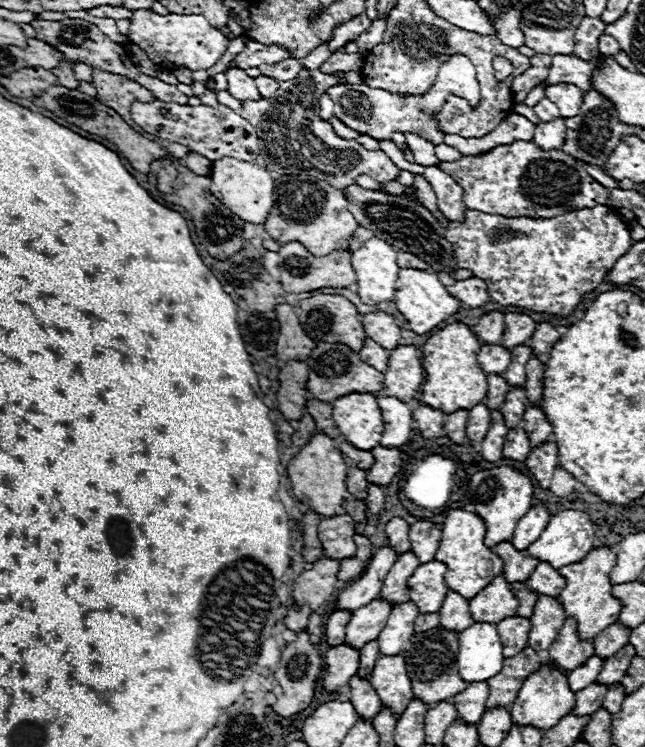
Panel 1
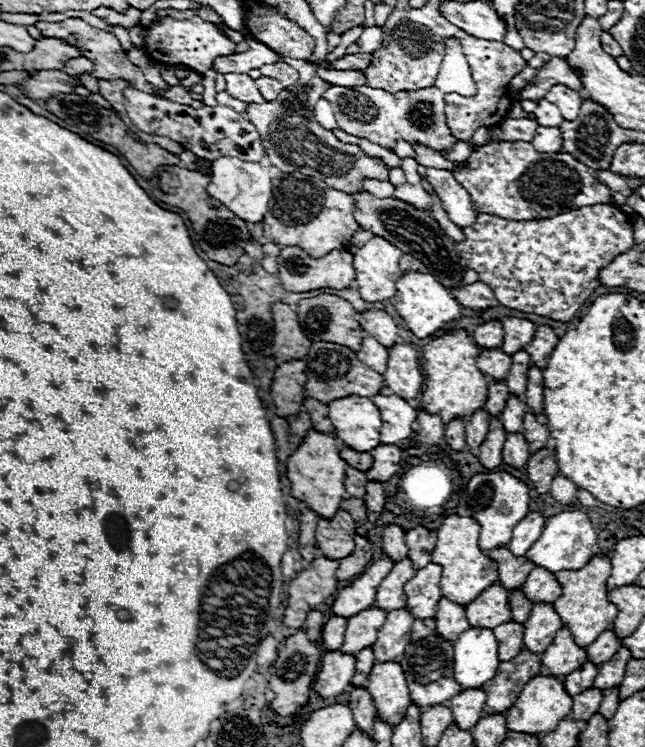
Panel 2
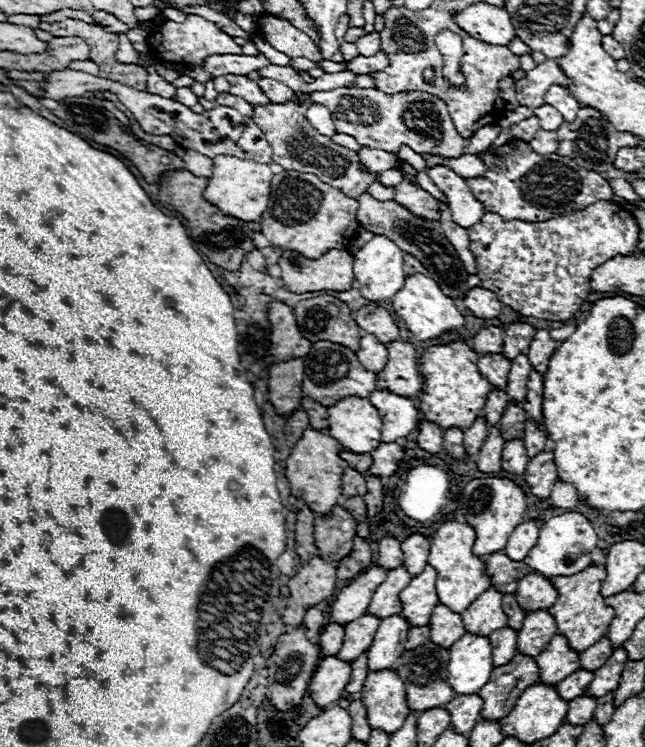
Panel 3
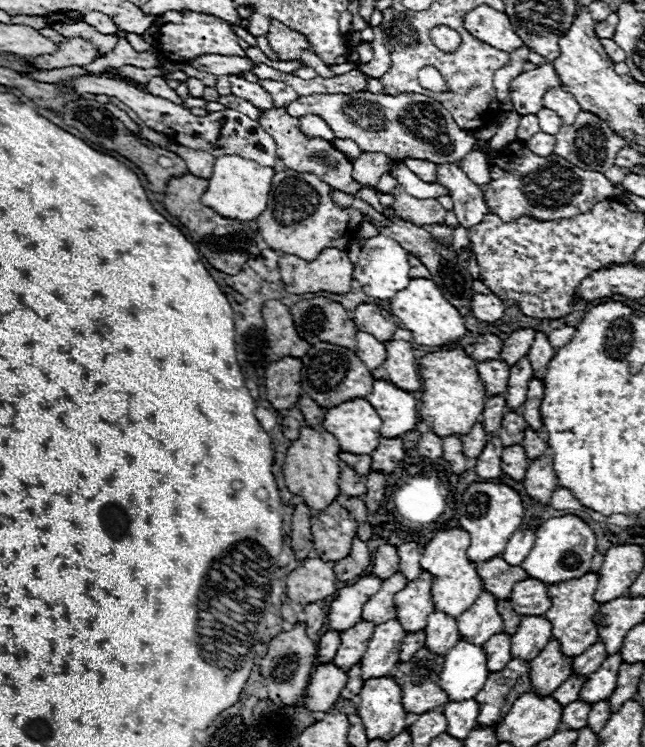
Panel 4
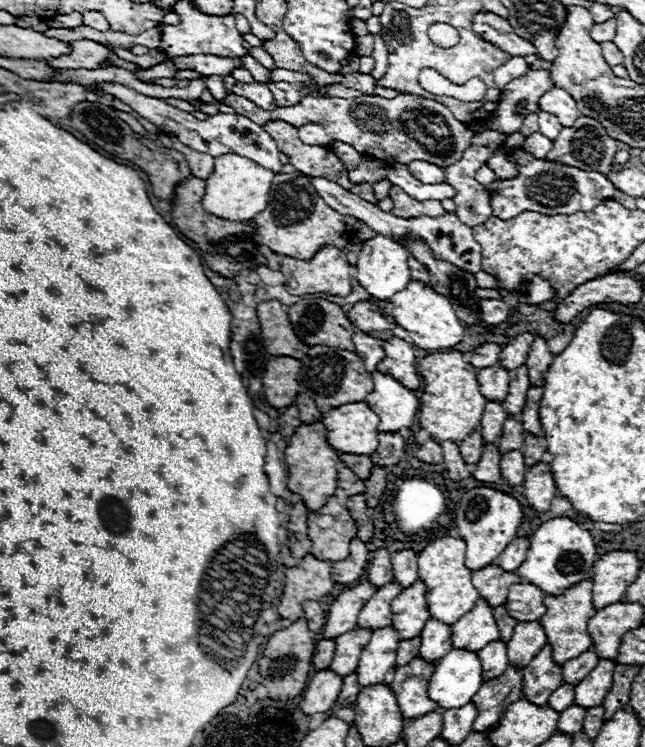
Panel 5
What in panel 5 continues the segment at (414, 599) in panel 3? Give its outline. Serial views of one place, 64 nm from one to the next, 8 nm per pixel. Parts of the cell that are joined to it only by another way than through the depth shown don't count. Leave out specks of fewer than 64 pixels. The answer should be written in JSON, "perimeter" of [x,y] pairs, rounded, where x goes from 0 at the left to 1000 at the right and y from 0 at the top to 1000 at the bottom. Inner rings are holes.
{"perimeter":[[[645,776],[636,787],[626,787],[608,803],[608,822],[608,835],[620,846],[620,857],[648,851],[667,827],[660,809],[660,782],[654,776]]]}

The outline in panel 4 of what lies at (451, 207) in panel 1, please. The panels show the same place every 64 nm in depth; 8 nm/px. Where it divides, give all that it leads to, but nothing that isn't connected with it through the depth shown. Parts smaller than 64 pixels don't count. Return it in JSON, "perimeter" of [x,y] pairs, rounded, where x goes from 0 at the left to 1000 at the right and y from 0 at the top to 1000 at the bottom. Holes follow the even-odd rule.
{"perimeter":[[[679,220],[676,244],[698,257],[698,265],[704,270],[701,284],[710,300],[716,300],[719,305],[744,300],[760,284],[747,254],[707,220]]]}

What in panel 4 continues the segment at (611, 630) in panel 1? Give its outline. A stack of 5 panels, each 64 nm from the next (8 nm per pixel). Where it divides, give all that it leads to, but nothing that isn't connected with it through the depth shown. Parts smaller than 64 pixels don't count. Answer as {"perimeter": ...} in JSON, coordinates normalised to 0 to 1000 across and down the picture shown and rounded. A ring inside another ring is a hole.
{"perimeter":[[[924,859],[921,865],[915,865],[909,873],[902,873],[899,878],[890,878],[890,902],[915,902],[921,900],[933,884],[940,884],[940,867],[936,859]]]}

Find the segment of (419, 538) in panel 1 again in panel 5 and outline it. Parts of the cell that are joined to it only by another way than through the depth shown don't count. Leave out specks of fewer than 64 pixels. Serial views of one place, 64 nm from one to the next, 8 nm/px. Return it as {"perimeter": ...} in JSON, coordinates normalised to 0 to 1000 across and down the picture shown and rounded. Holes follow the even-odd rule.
{"perimeter":[[[626,734],[608,742],[608,755],[611,755],[611,774],[626,784],[639,784],[648,776],[648,755],[645,755],[648,742],[639,734]]]}

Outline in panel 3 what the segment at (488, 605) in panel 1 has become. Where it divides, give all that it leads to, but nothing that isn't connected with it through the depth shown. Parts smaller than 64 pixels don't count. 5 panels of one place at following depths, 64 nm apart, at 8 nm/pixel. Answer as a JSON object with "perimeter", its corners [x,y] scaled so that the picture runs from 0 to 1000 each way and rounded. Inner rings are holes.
{"perimeter":[[[757,787],[716,819],[716,830],[726,846],[747,851],[757,851],[760,846],[784,838],[788,825],[778,817],[778,793]]]}

